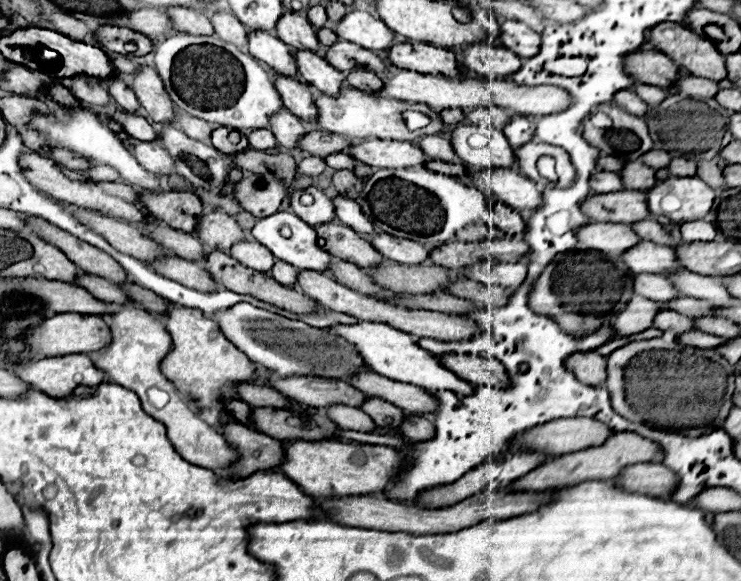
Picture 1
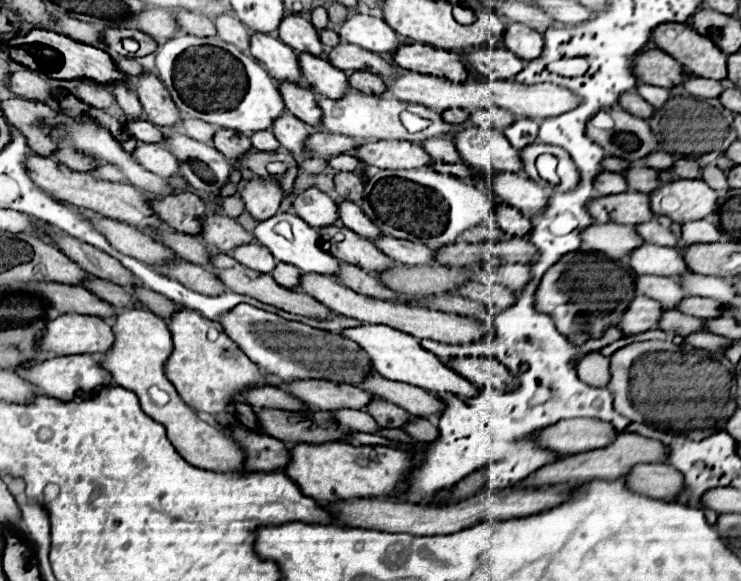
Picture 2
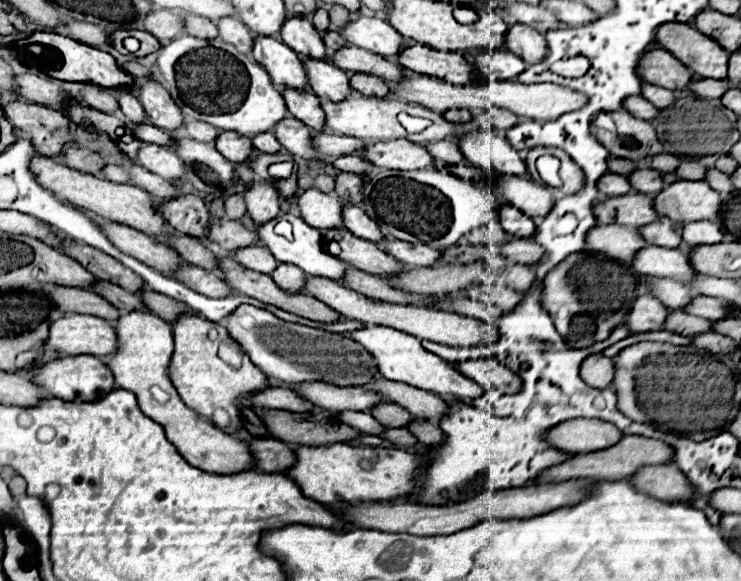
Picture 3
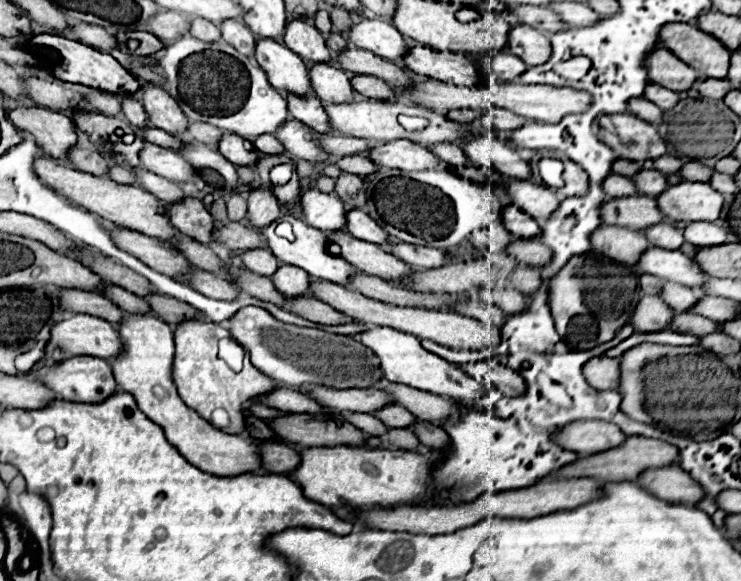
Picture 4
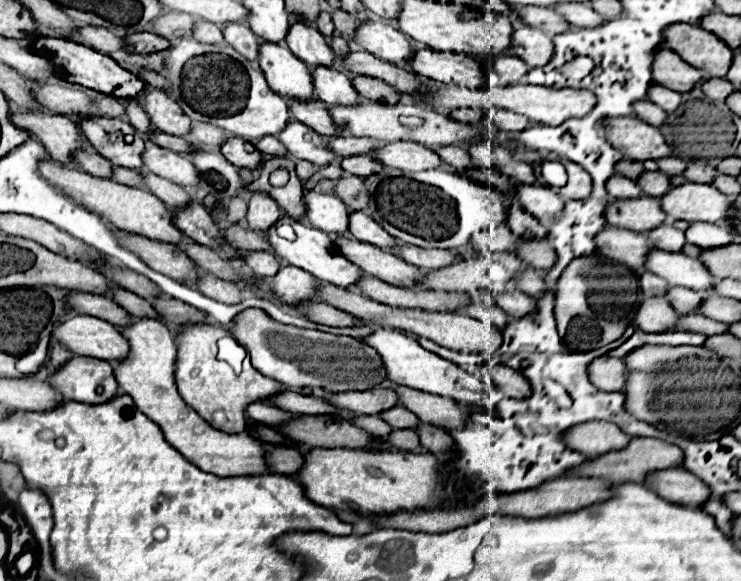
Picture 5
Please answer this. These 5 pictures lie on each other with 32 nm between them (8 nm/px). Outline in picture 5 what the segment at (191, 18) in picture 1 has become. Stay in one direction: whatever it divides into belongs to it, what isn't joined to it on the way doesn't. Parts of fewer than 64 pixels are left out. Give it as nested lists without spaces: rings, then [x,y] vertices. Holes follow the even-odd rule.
[[[196,20],[192,34],[200,42],[222,42],[224,40],[222,30],[218,26],[214,26],[212,22],[206,22],[206,20]]]

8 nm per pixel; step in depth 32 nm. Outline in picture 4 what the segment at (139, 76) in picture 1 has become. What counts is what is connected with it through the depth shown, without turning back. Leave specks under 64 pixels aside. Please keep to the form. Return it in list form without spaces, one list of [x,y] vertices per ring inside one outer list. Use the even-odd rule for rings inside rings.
[[[144,82],[142,86],[142,104],[148,114],[148,124],[170,134],[178,134],[186,130],[188,120],[182,114],[180,106],[170,98],[170,94],[152,82]]]

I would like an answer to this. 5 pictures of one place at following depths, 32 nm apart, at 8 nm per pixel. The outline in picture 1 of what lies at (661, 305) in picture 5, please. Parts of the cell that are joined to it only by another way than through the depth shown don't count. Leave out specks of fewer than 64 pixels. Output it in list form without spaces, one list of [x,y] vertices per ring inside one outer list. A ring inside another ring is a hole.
[[[632,298],[616,316],[614,320],[608,324],[616,336],[630,336],[630,334],[638,334],[642,330],[652,328],[650,326],[650,318],[654,318],[658,308],[658,302],[652,302],[648,298]]]

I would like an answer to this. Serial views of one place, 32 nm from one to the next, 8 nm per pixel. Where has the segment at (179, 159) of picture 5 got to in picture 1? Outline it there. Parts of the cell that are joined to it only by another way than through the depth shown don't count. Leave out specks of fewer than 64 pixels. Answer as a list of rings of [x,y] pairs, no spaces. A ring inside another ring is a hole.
[[[134,142],[130,146],[132,152],[136,152],[136,158],[140,166],[152,174],[172,174],[174,162],[170,160],[170,154],[162,148],[158,148],[152,142]]]

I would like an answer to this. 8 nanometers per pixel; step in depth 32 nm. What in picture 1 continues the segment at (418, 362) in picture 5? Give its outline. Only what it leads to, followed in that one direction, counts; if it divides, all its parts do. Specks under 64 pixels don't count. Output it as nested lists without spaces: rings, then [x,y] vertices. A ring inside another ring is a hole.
[[[358,322],[358,324],[336,324],[334,328],[328,328],[332,334],[344,338],[346,342],[354,344],[354,348],[358,350],[358,354],[364,358],[364,362],[368,364],[368,368],[372,368],[374,372],[390,378],[390,380],[400,380],[406,384],[416,384],[424,390],[454,390],[456,394],[472,394],[474,386],[462,378],[458,378],[454,372],[450,372],[448,368],[444,368],[436,356],[432,356],[430,352],[422,350],[410,334],[386,326],[382,322]]]

